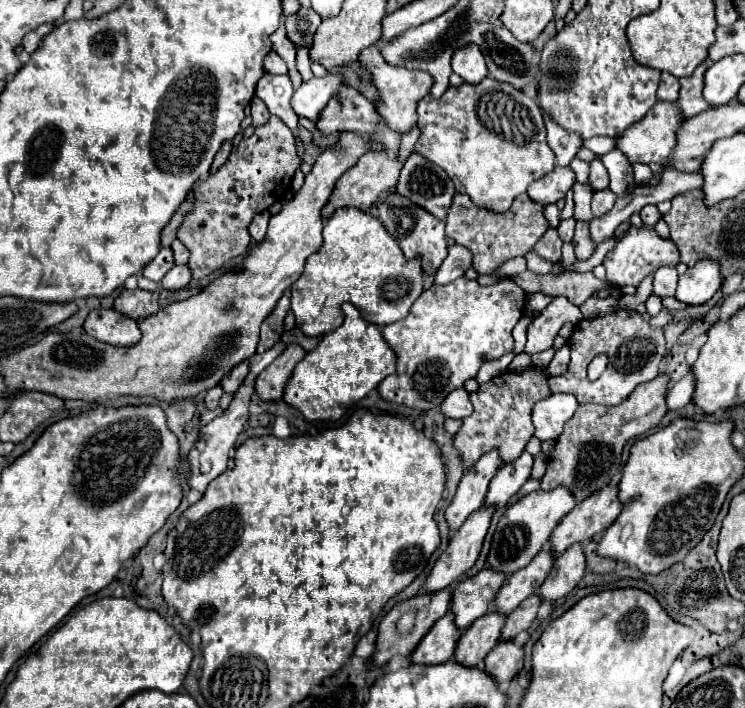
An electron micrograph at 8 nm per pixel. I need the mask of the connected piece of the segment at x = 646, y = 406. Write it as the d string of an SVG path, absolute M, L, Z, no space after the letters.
M660 374L652 382L640 384L618 406L600 406L600 404L582 404L578 412L574 412L572 420L564 424L564 432L556 438L556 446L548 456L546 474L540 480L542 490L550 488L570 488L576 502L596 494L600 488L610 484L612 476L618 472L622 464L622 448L628 440L638 438L640 434L656 428L666 414L666 384L668 376Z

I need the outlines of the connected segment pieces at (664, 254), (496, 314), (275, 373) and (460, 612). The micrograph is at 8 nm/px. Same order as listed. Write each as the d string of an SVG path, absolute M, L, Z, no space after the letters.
M642 226L642 228L630 228L614 246L614 250L608 252L608 256L604 258L604 266L606 266L606 282L610 286L638 286L652 270L668 266L668 264L678 264L680 256L678 256L678 248L672 244L672 240L664 240L660 238L654 228Z
M462 276L446 286L432 286L430 290L422 292L420 300L412 304L412 312L404 320L388 324L382 330L384 340L396 354L396 372L392 376L386 376L386 380L378 384L380 396L386 402L404 404L416 410L438 408L452 390L462 388L468 378L474 378L486 360L496 360L512 352L512 328L524 314L524 300L526 292L508 278L494 286L480 286L476 280Z
M290 344L270 366L266 366L254 384L258 398L264 402L280 400L294 366L304 358L304 354L304 348L300 348L298 344Z
M484 568L476 576L464 578L454 586L450 610L454 614L454 624L458 630L466 630L476 618L488 612L488 602L494 600L504 580L504 574Z

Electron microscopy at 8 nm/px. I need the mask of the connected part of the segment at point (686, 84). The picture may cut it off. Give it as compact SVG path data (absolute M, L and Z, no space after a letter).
M700 64L692 76L680 78L680 96L676 100L676 106L680 108L682 118L696 116L708 108L708 102L704 102L704 98L702 98L704 72L706 72L706 66Z

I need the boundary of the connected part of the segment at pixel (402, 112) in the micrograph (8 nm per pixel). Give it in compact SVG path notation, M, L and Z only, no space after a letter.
M372 44L372 48L364 48L364 52L360 52L358 62L364 64L364 68L368 68L372 76L372 86L378 90L378 102L374 106L380 112L380 120L398 134L410 132L418 120L416 112L418 102L430 93L433 84L432 77L427 72L406 70L406 68L396 68L396 66L386 64L376 44Z

